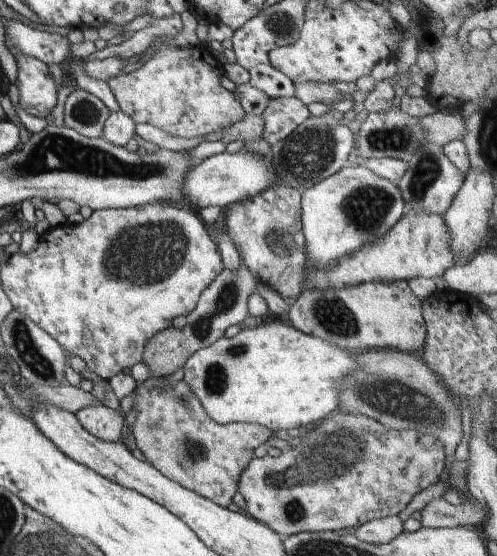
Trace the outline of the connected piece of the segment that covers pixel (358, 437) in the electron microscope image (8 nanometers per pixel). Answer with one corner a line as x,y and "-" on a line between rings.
335,412
318,423
315,430
307,433
302,440
302,443
297,448
292,448
288,452
283,452
278,457
265,455
258,458
253,457
246,465
241,474
240,493
246,500
244,512
254,517
257,521
268,525
274,532
277,532
283,538
288,535
298,533
344,530
344,528
355,528
362,526
364,523
390,515
397,515
407,506
418,492
424,488
432,486
438,482
443,470
448,467
447,454
442,441
439,441
433,434
421,433
414,429
394,430
386,428
377,420
364,415
348,415
346,413

